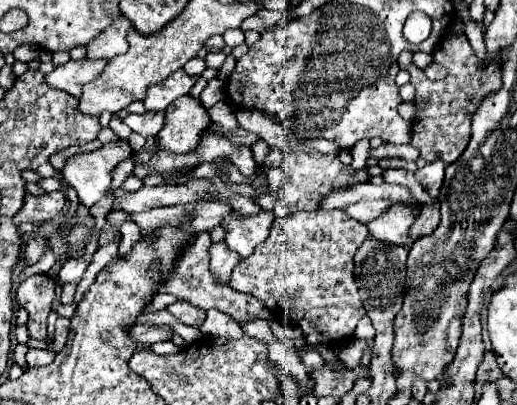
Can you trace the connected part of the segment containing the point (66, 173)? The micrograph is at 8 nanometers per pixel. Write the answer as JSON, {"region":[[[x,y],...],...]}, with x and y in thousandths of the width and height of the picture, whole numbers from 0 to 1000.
{"region":[[[219,348],[188,373],[168,373],[133,388],[114,432],[122,452],[145,462],[145,472],[153,477],[153,501],[176,511],[215,462],[215,422],[222,417],[222,407],[250,388],[250,353]]]}

